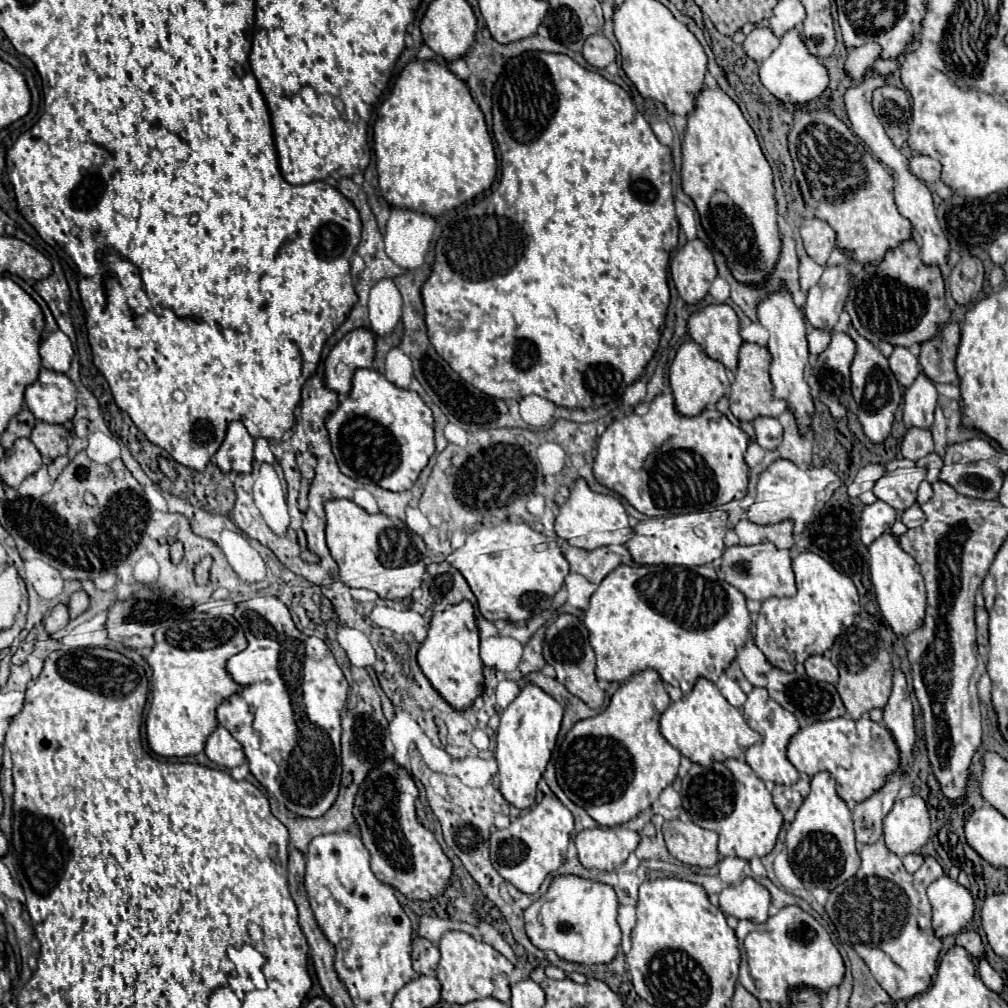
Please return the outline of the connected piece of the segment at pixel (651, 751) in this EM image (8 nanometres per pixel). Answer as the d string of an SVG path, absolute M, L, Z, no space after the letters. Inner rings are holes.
M648 668L616 690L602 714L580 720L564 738L556 760L558 784L600 826L620 826L636 818L678 776L682 756L660 734L660 716L668 704L660 674Z

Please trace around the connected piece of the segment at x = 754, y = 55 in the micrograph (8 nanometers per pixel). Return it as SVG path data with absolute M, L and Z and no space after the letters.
M756 26L746 36L746 42L742 44L742 48L748 54L748 58L762 64L778 48L778 44L780 44L780 40L770 32L768 26Z

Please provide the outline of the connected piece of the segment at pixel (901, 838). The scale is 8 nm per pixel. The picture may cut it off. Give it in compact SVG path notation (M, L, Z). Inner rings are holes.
M908 796L904 800L894 802L894 808L888 812L884 818L884 840L886 848L894 852L896 856L906 856L906 854L916 854L930 836L930 816L926 810L926 804L920 796Z

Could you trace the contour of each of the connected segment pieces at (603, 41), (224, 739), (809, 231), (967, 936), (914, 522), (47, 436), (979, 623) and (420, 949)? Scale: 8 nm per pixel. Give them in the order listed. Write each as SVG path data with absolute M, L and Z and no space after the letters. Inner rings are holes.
M594 34L584 42L582 56L590 66L606 68L610 62L616 60L616 50L604 34Z
M216 726L216 730L208 736L204 752L212 762L226 768L236 768L246 762L242 746L224 726Z
M808 218L800 226L800 236L804 240L806 252L822 266L826 266L828 254L836 246L836 232L832 226L818 218Z
M960 932L958 936L956 936L956 944L958 946L962 946L962 948L966 948L972 956L976 956L976 958L980 958L982 956L982 942L980 942L980 936L978 936L978 932Z
M914 504L912 508L908 508L904 514L902 514L902 522L908 526L908 528L916 528L924 522L924 512L920 510L920 504Z
M36 422L30 440L34 442L34 446L40 450L40 454L44 458L58 458L62 454L66 454L66 436L70 432L60 426L60 424L48 424L48 422Z
M976 606L976 628L978 628L978 644L988 644L988 612L986 608Z
M414 938L412 942L412 964L414 970L418 974L434 974L434 970L438 968L438 960L440 960L440 950L438 946L434 946L430 940L424 938Z

